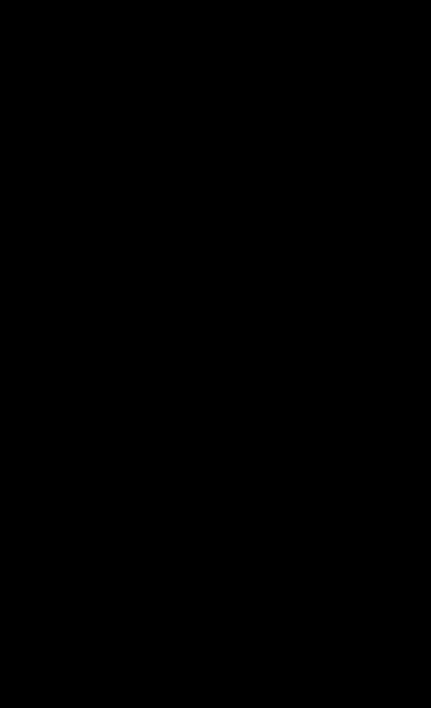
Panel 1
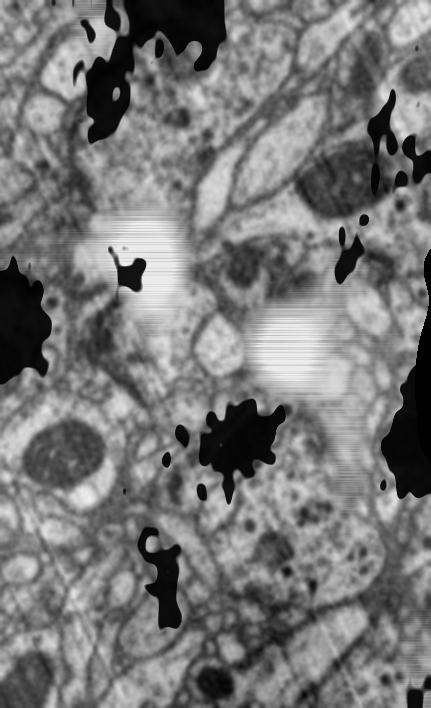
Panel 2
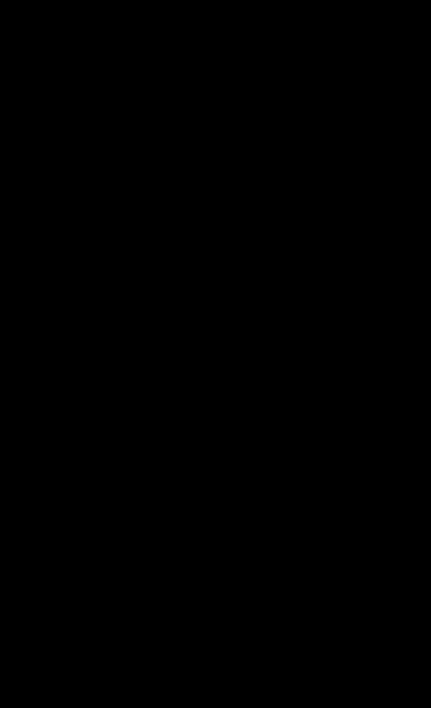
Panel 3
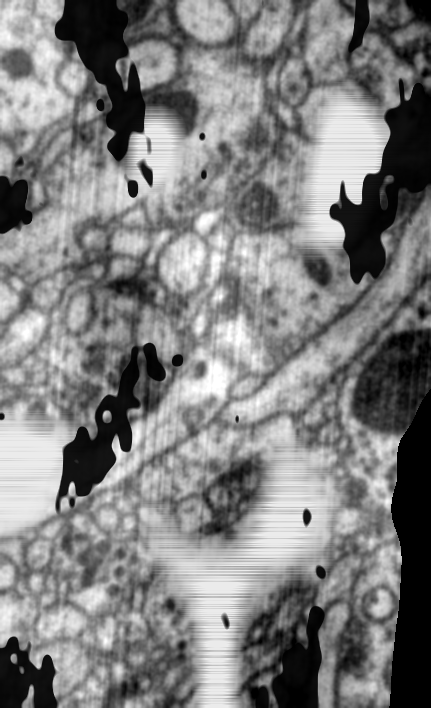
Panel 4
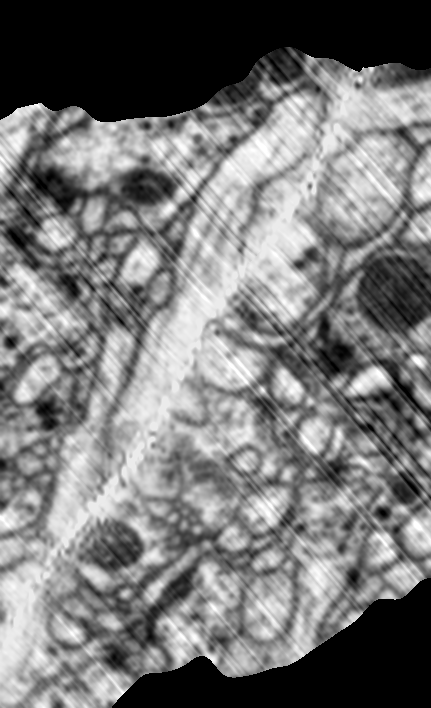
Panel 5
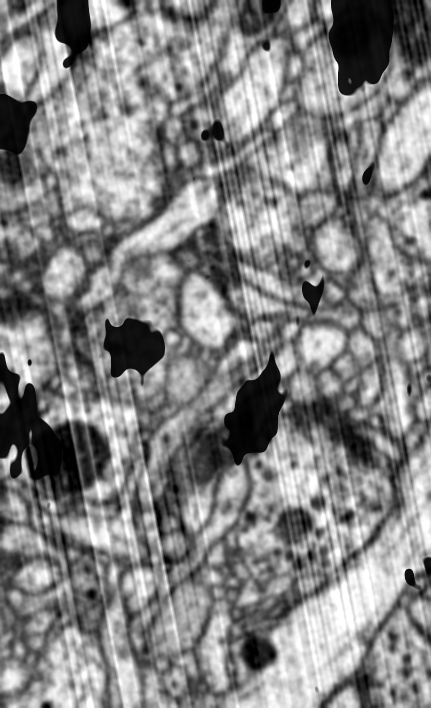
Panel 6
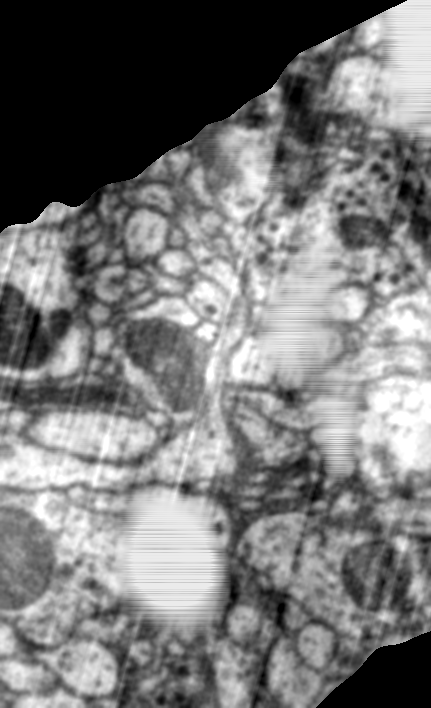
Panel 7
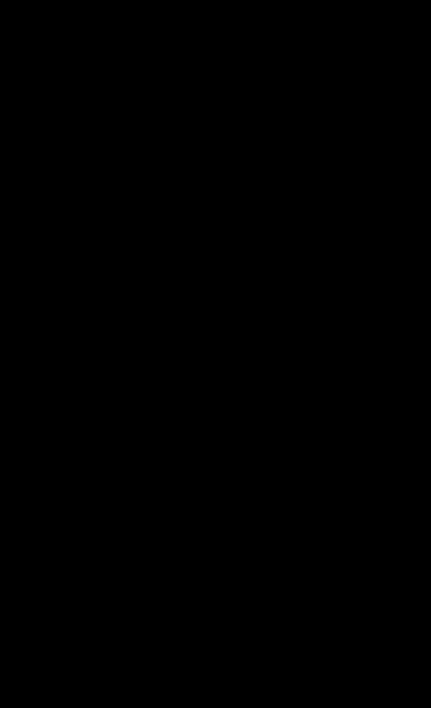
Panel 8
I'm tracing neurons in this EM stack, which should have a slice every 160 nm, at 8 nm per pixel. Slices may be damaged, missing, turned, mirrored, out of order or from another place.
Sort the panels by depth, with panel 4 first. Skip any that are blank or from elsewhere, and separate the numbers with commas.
4, 5, 6, 2, 7

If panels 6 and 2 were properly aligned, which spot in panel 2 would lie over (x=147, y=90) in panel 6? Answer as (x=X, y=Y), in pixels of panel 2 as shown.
(x=193, y=106)

